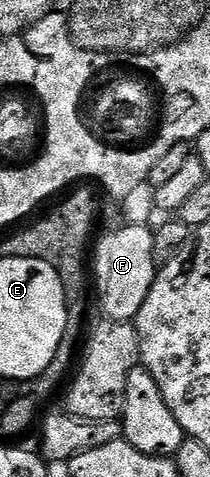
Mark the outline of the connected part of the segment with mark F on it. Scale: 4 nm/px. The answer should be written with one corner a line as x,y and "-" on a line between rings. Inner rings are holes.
125,224
120,227
107,233
98,244
96,241
95,251
91,256
91,276
97,279
97,296
105,311
102,313
110,320
133,322
157,277
159,265
153,258
152,227
144,224

